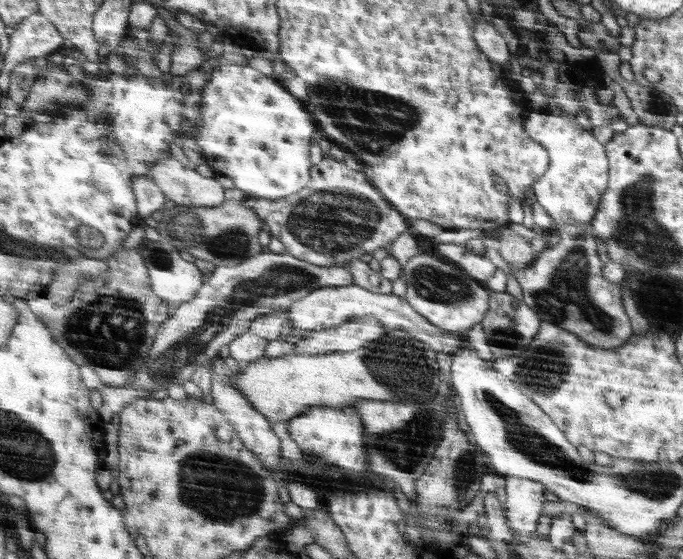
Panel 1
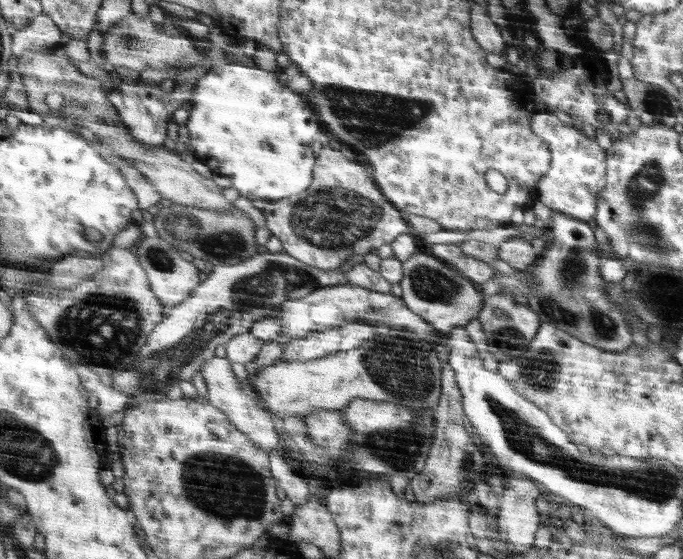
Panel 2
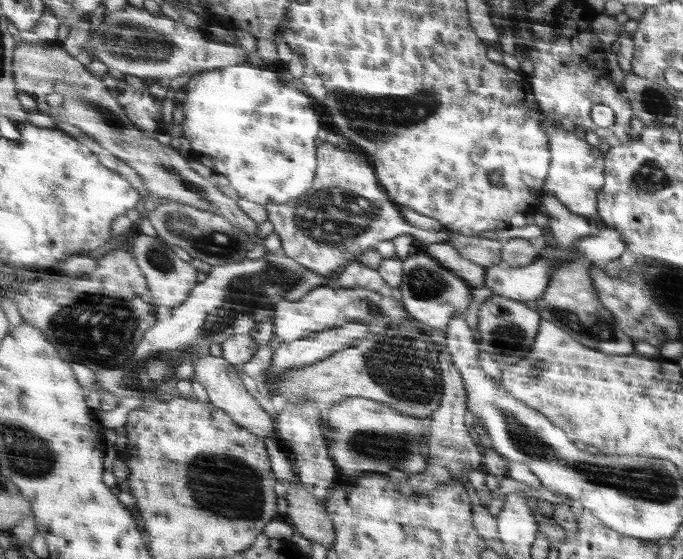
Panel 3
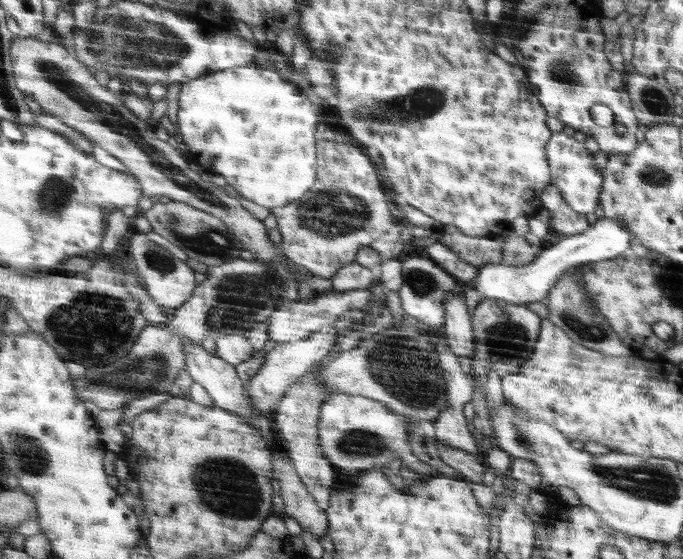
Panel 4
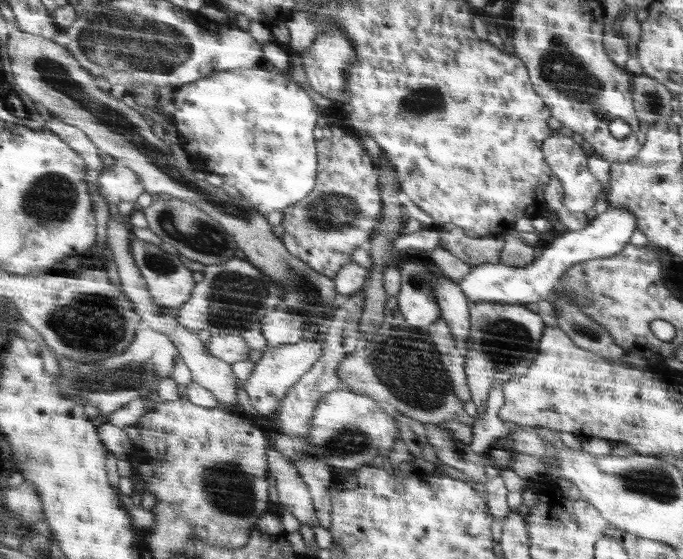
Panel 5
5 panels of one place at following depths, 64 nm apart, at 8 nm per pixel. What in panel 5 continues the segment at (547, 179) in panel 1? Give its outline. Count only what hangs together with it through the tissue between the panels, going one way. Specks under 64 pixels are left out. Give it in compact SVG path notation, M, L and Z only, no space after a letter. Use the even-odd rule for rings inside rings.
M554 132L552 136L548 137L548 142L543 144L544 154L548 154L548 166L551 166L552 174L554 174L560 183L562 183L562 204L572 210L572 212L586 212L594 208L594 202L600 194L600 184L598 180L588 172L586 168L586 154L582 152L582 148L572 142L572 137L562 135L561 132Z

